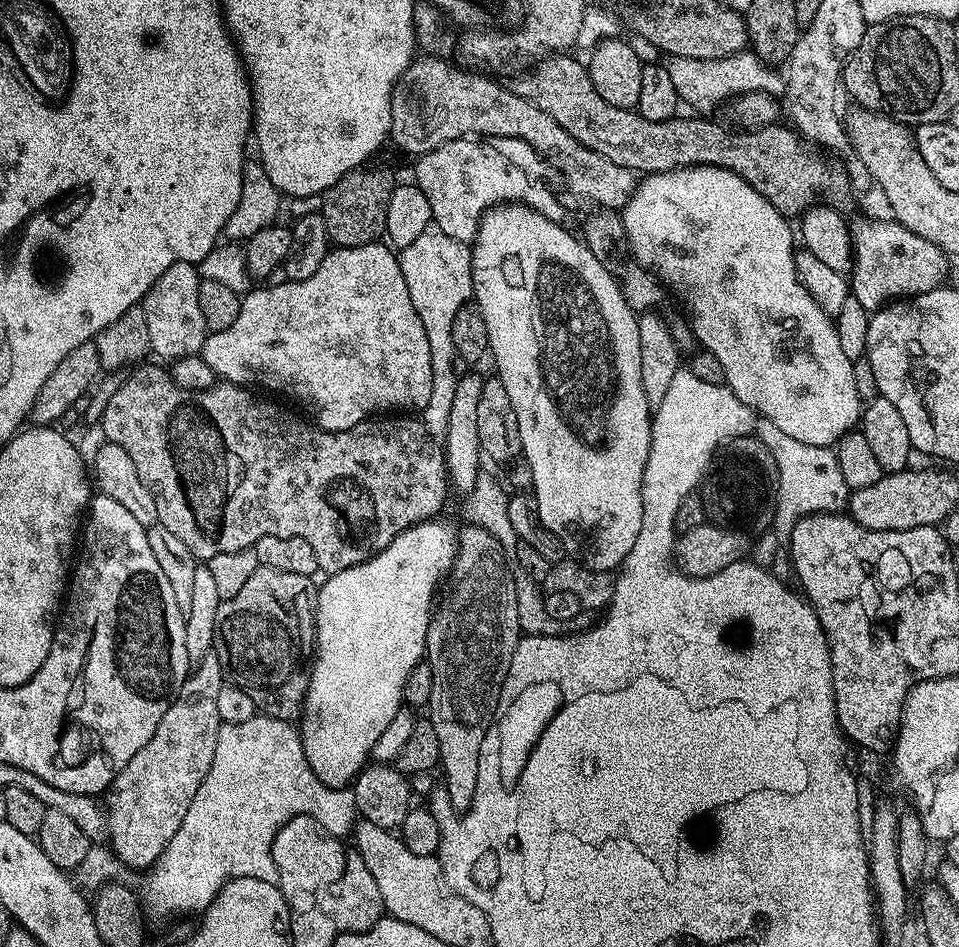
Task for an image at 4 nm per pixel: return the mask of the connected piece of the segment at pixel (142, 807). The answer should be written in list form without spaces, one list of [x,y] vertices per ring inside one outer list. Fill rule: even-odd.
[[[211,650],[206,658],[195,661],[188,677],[184,679],[182,690],[166,714],[162,714],[162,722],[158,722],[154,738],[150,738],[150,742],[146,742],[146,746],[142,746],[142,750],[138,750],[138,754],[126,762],[124,769],[117,772],[106,793],[106,840],[112,855],[123,867],[125,864],[128,868],[141,870],[151,868],[162,850],[166,850],[170,838],[178,834],[178,826],[182,826],[182,818],[186,818],[186,810],[190,810],[190,802],[194,802],[194,794],[198,794],[198,786],[202,786],[202,778],[206,778],[210,762],[214,762],[214,746],[218,746],[218,730],[222,723],[218,718],[218,694],[225,683],[215,651]]]

